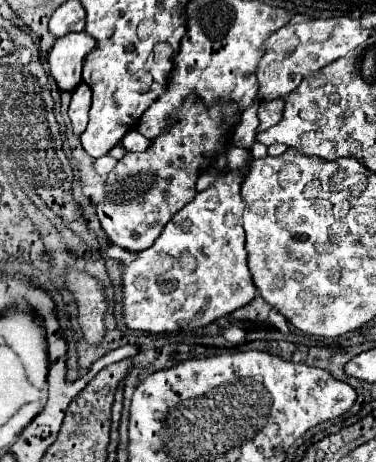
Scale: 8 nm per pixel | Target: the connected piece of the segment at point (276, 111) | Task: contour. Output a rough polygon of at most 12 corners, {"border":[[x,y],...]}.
{"border":[[283,100],[259,106],[257,132],[271,128],[283,118]]}

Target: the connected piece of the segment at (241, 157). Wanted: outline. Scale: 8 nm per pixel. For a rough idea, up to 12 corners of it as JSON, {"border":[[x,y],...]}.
{"border":[[233,146],[229,150],[229,168],[245,168],[249,152]]}

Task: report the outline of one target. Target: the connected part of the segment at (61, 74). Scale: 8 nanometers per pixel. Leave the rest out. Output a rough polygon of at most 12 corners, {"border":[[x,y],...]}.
{"border":[[87,32],[65,34],[49,52],[61,92],[81,82],[83,58],[95,48]]}

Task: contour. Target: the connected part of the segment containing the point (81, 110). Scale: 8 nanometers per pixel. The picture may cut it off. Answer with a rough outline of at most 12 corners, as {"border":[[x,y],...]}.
{"border":[[79,84],[73,92],[69,118],[81,136],[87,126],[91,90]]}

